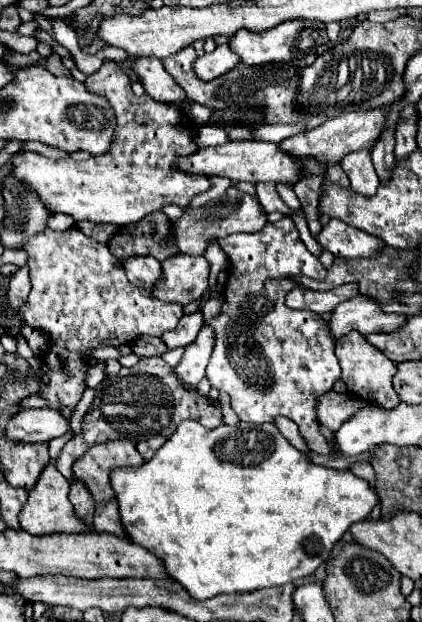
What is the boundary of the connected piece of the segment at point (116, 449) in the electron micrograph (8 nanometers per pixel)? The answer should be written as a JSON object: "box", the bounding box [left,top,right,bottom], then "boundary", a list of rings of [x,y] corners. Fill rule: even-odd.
{"box":[75,441,145,537],"boundary":[[[107,441],[107,443],[99,443],[93,445],[81,459],[75,461],[75,477],[83,479],[83,483],[87,485],[87,489],[91,491],[93,499],[95,499],[95,519],[93,519],[93,529],[97,533],[113,533],[119,537],[127,537],[123,525],[121,525],[121,515],[117,509],[117,499],[115,499],[115,491],[111,487],[111,479],[109,479],[109,469],[117,469],[117,467],[141,467],[145,463],[145,459],[139,455],[139,451],[135,449],[135,445],[131,441]]]}

